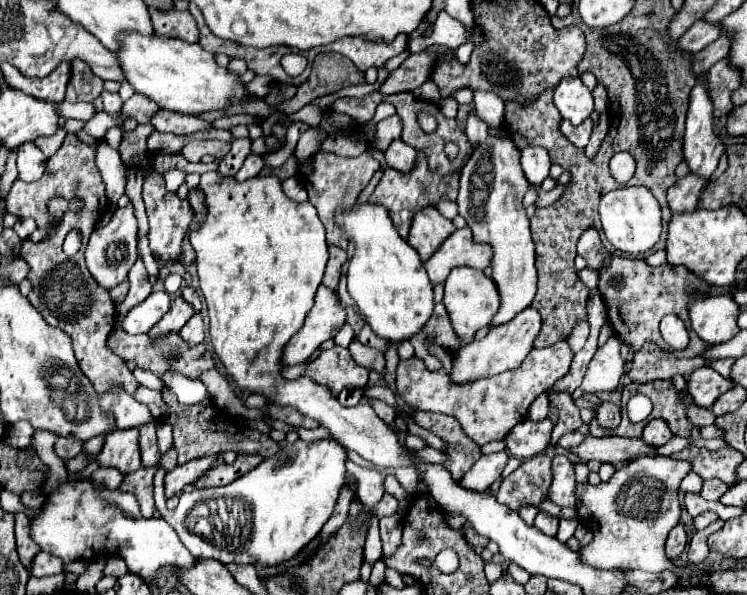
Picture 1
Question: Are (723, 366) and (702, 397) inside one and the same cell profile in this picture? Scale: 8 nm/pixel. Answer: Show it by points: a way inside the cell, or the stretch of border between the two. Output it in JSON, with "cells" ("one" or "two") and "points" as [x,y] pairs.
{"cells":"two","points":[[711,367],[714,370],[716,370],[716,372],[719,372],[719,374],[721,374],[724,378],[731,379]]}

